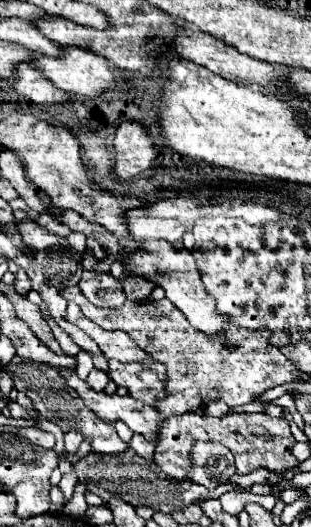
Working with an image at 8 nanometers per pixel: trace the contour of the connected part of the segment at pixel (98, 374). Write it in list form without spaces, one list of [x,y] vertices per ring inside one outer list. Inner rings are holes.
[[[93,368],[91,372],[89,372],[89,378],[87,378],[87,384],[93,388],[93,390],[97,390],[97,392],[101,392],[107,384],[109,384],[109,374],[105,372],[105,370],[97,370],[97,368]]]

